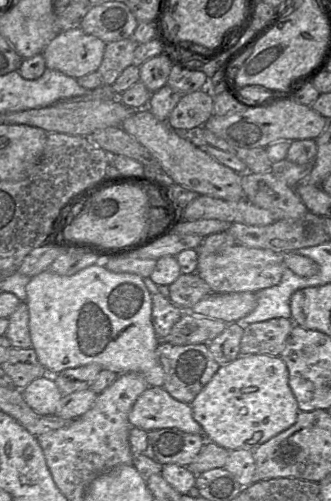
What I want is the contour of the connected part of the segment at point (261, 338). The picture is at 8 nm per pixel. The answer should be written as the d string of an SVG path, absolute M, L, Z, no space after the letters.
M274 318L256 322L244 328L240 354L280 356L294 326L292 319Z

